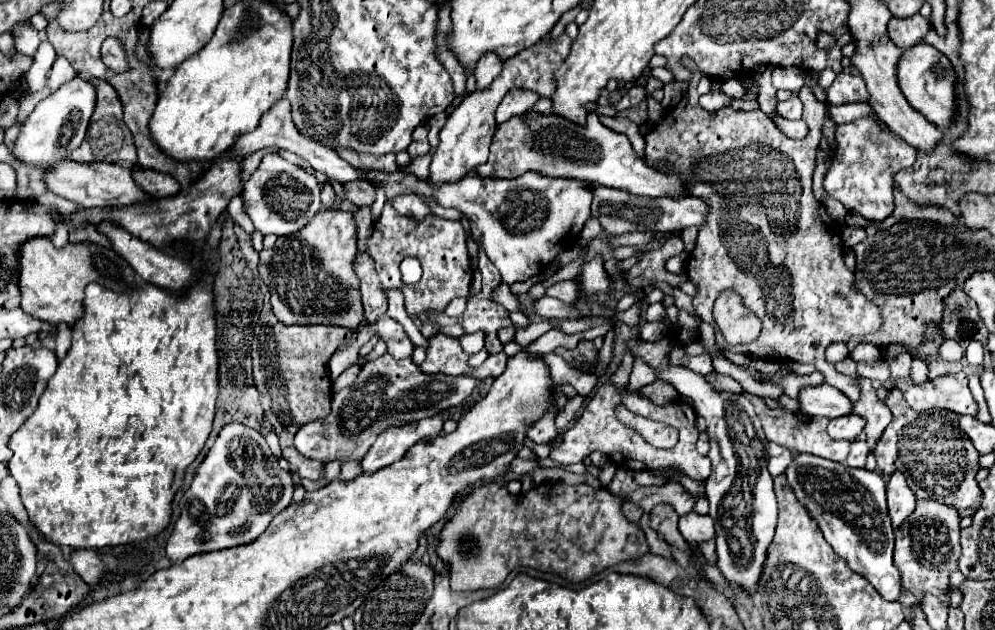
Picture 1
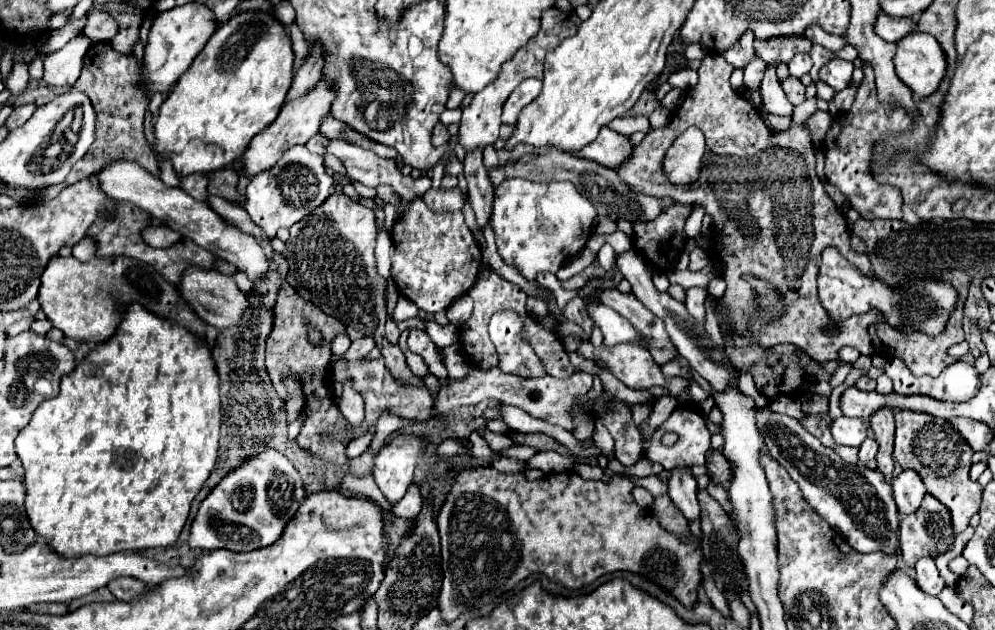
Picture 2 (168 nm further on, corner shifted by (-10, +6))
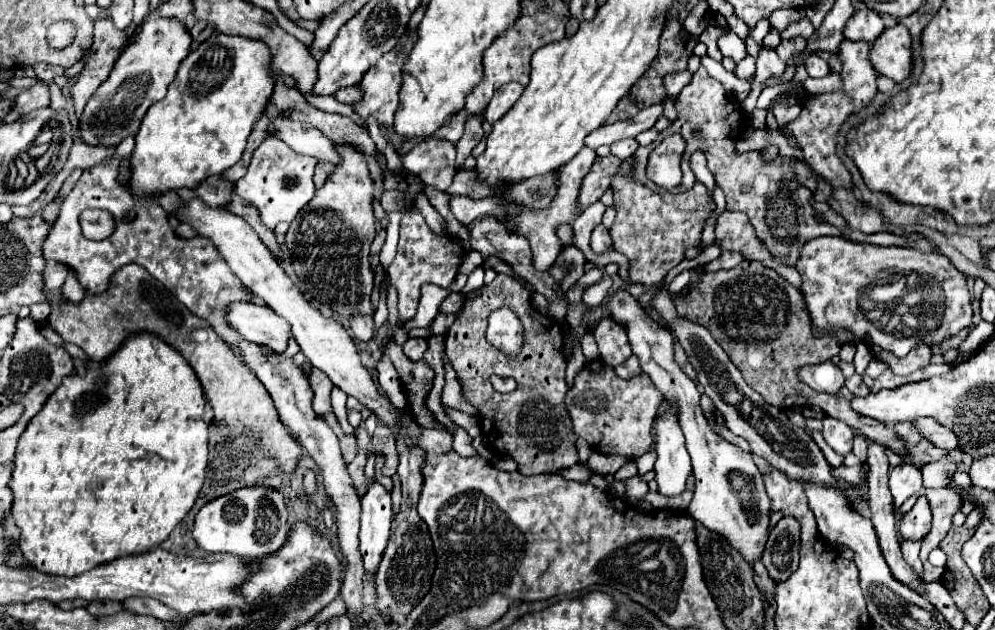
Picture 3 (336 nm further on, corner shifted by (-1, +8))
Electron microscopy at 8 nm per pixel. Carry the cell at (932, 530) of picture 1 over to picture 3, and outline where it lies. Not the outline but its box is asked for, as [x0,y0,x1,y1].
[900,496,932,540]

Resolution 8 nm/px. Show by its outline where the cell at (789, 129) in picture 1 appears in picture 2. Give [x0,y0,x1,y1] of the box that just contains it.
[761,66,793,116]

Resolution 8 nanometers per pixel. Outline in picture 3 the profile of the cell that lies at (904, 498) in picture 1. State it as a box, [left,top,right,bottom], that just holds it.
[890,464,922,506]

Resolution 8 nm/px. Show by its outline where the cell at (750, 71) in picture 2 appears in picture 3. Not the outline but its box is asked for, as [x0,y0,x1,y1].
[718,32,748,64]

